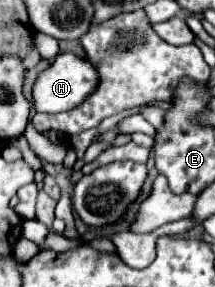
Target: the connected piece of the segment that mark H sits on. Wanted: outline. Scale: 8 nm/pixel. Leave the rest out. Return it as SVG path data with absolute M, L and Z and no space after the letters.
M61 53L55 57L51 67L37 77L37 83L33 87L35 109L39 113L41 111L61 113L61 111L75 109L79 103L83 103L83 99L87 99L87 95L91 95L91 91L95 91L97 85L99 85L99 73L95 71L95 65L91 61L77 57L73 53Z

